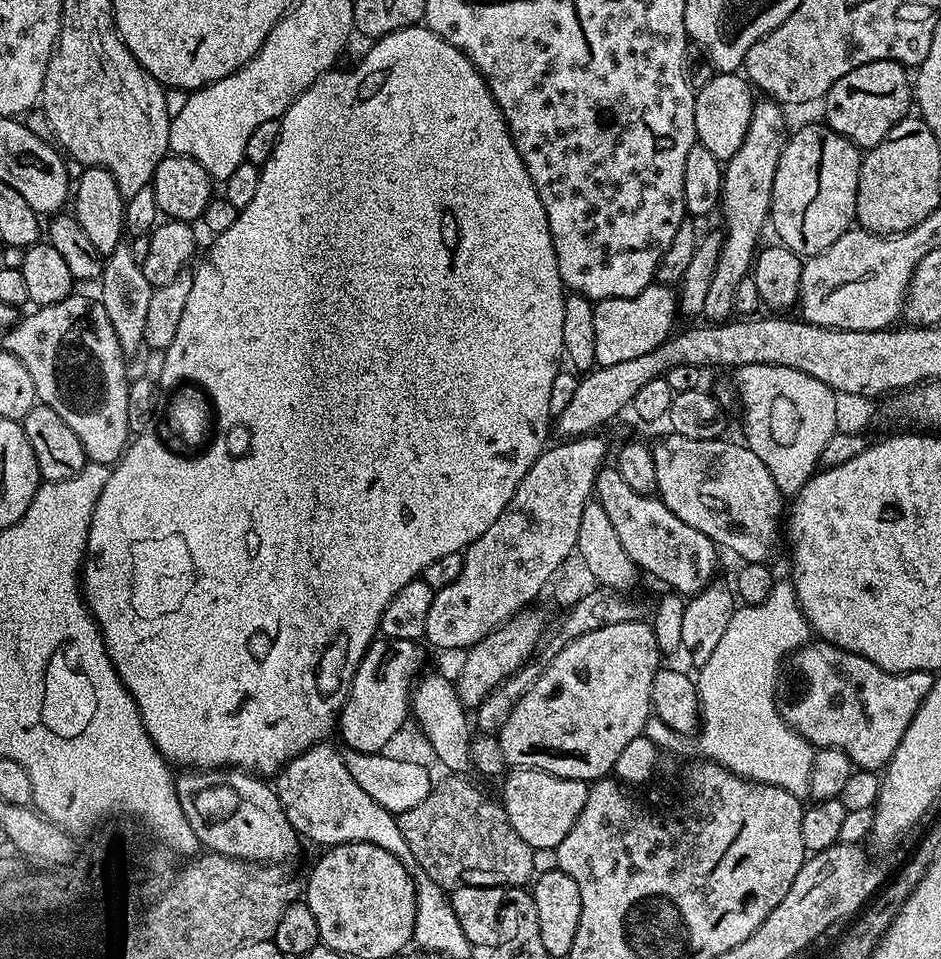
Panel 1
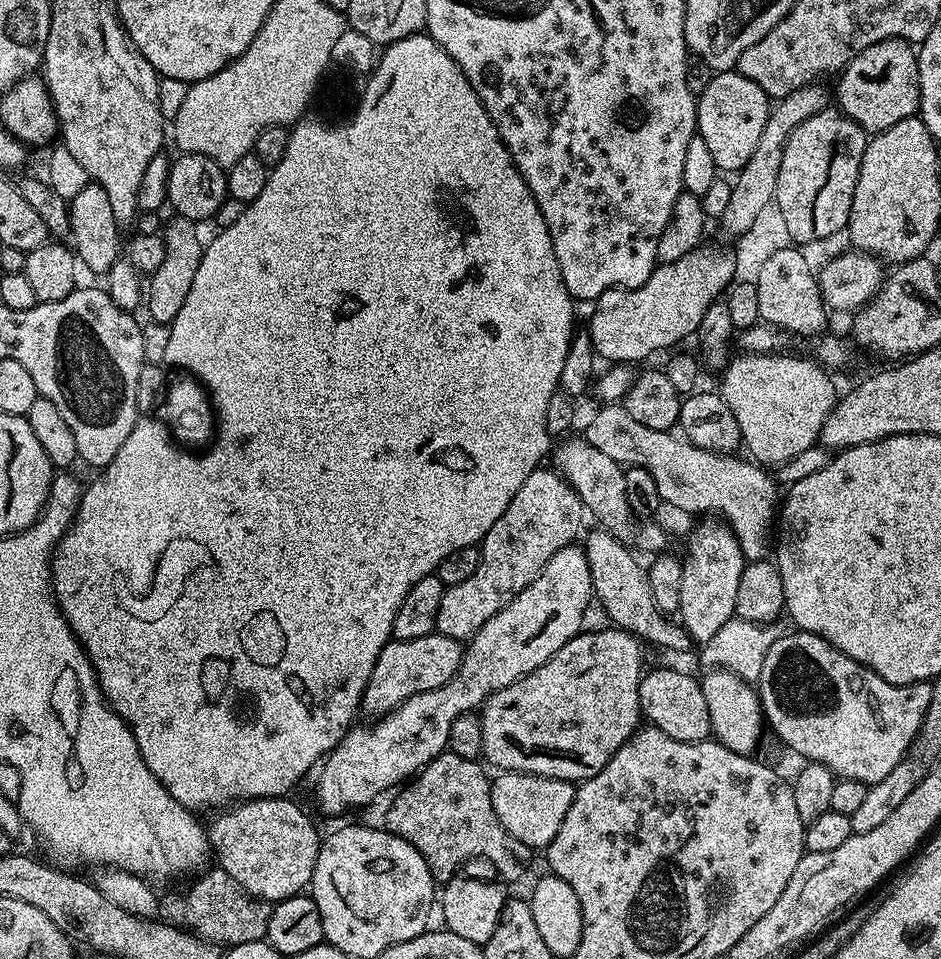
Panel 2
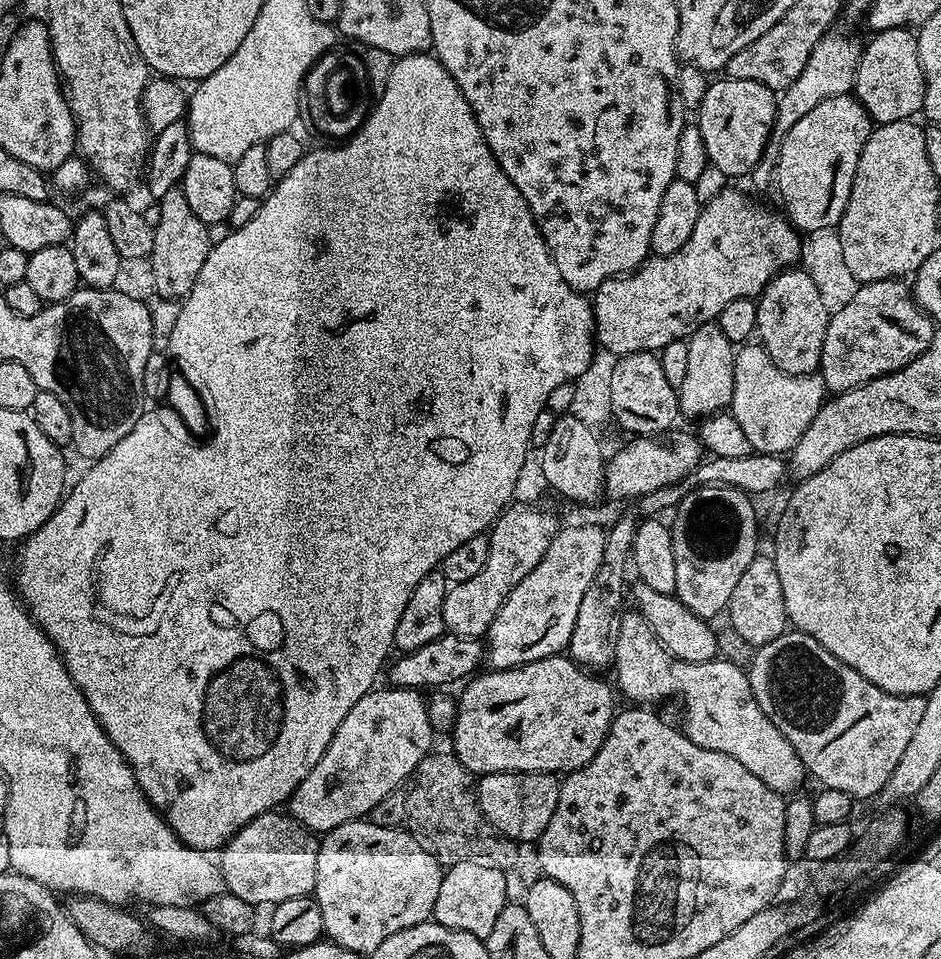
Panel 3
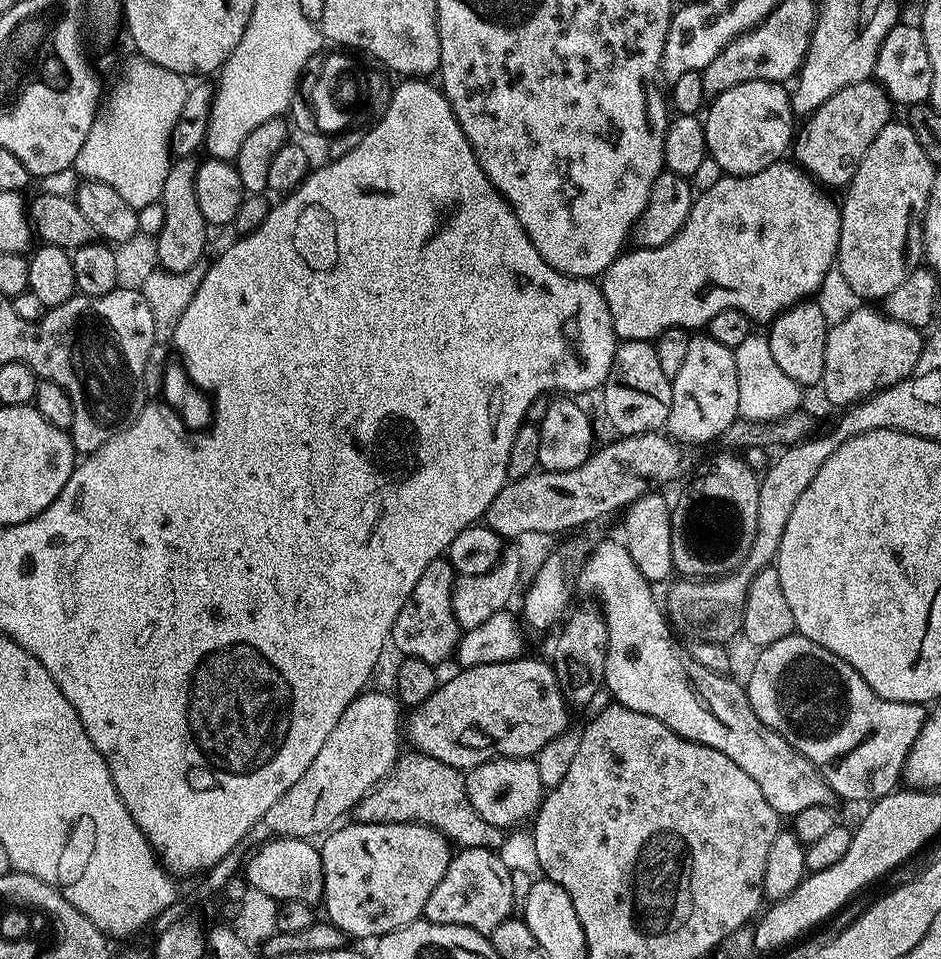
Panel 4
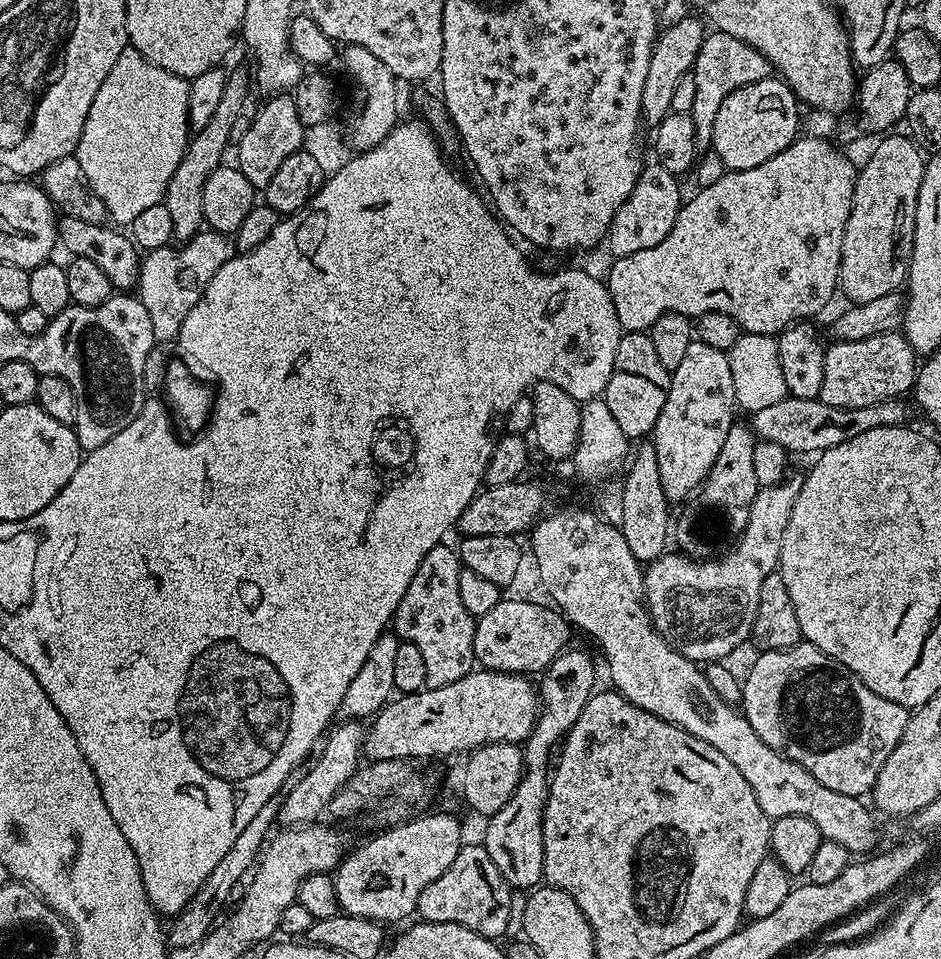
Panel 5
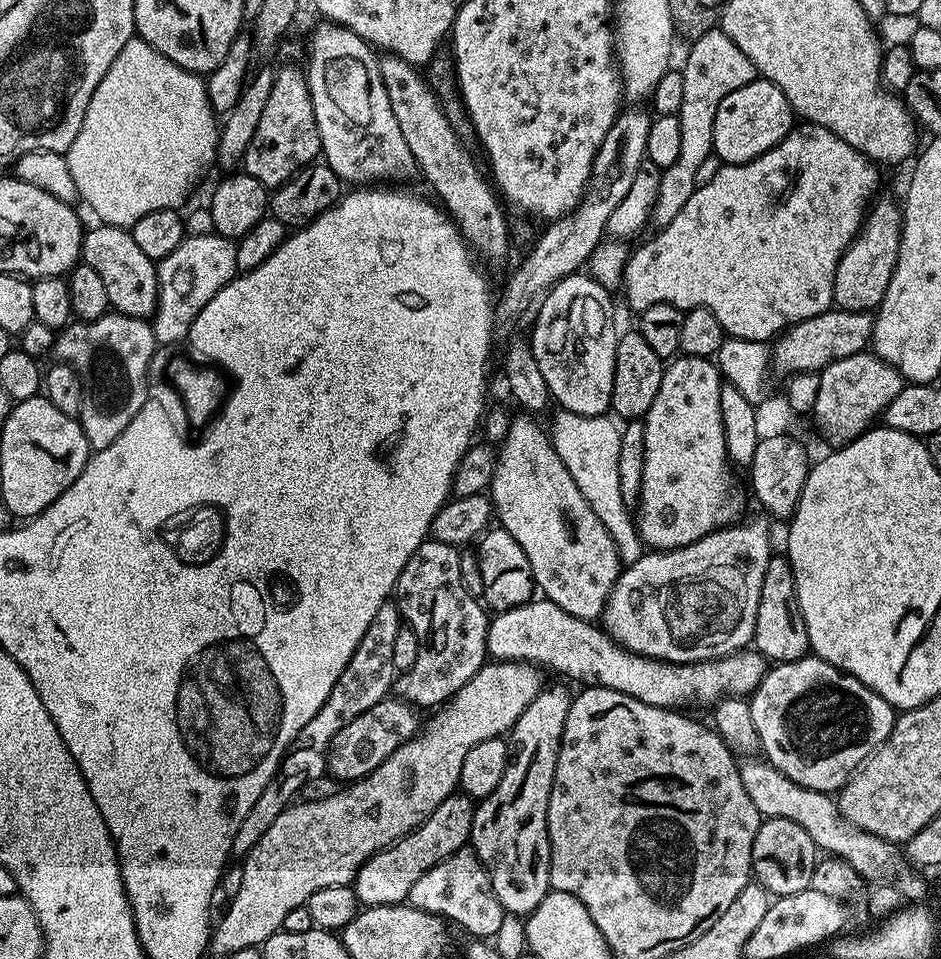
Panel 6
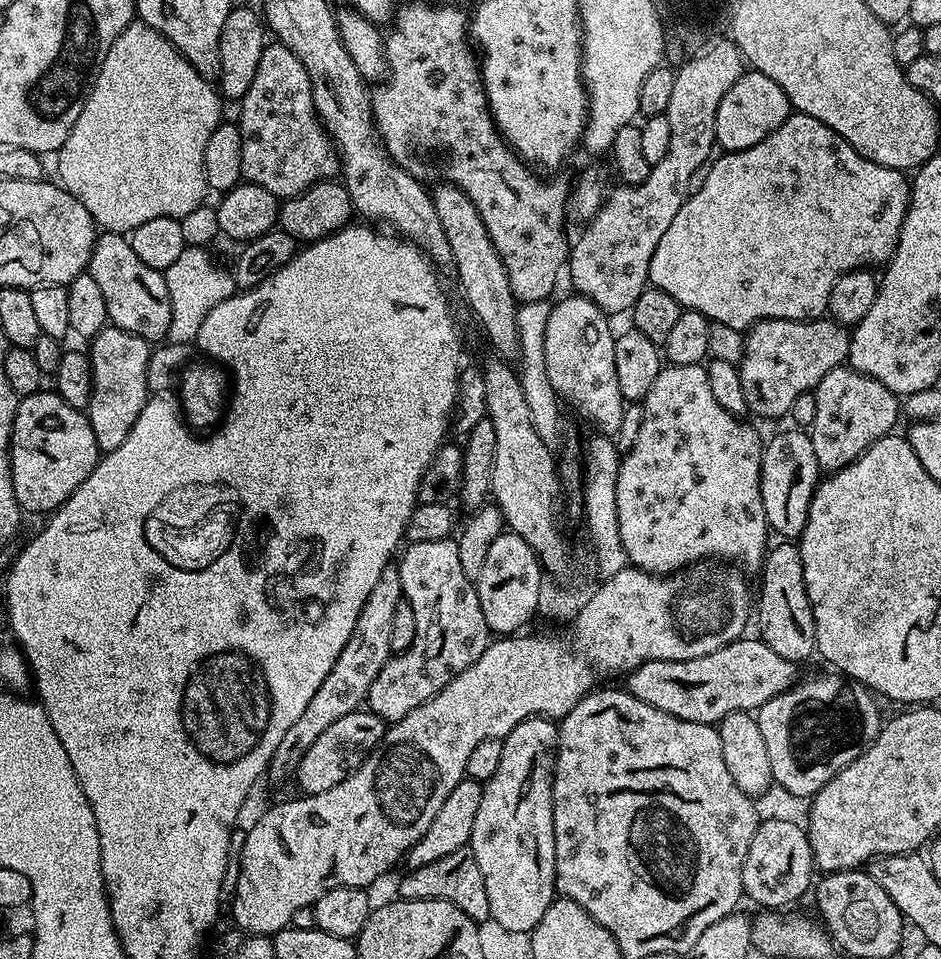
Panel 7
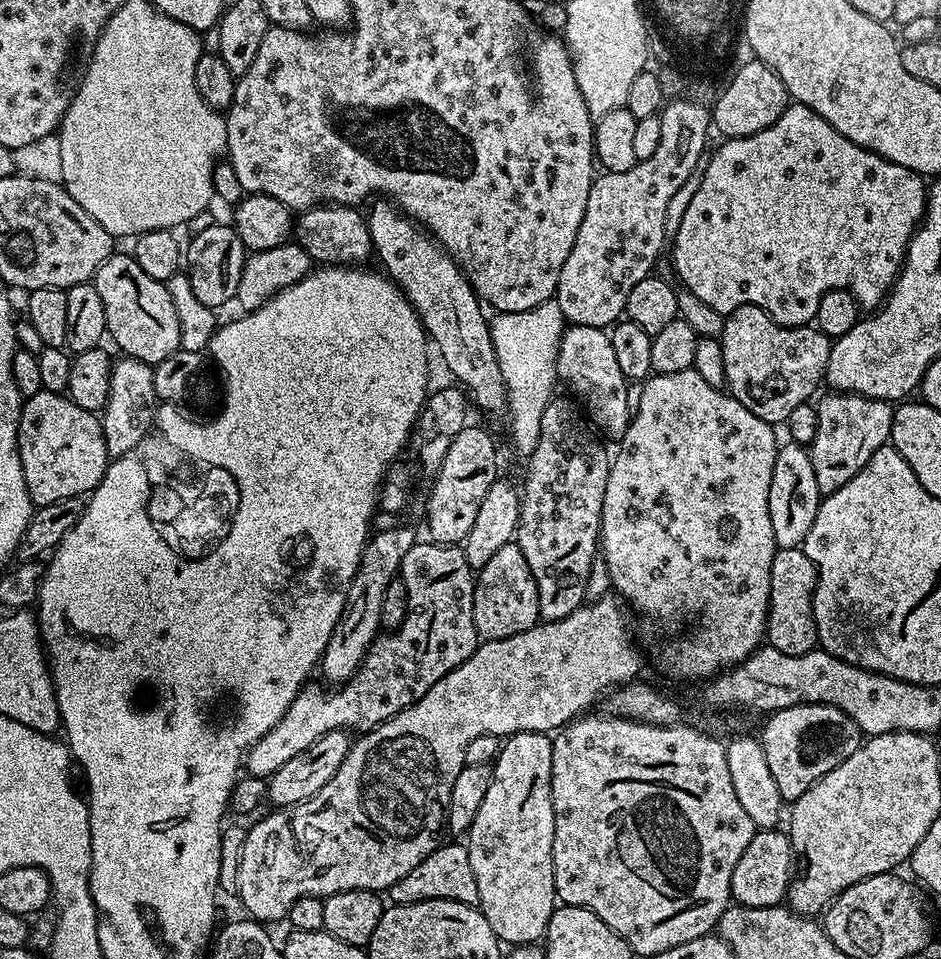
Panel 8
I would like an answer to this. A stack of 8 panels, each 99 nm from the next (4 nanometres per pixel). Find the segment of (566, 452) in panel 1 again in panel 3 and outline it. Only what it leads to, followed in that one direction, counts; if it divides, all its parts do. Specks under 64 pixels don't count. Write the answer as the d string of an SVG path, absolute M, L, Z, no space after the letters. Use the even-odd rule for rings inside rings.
M513 503L504 509L487 533L488 553L486 566L466 582L451 585L442 606L444 627L453 636L480 638L494 622L506 598L526 574L542 561L558 529L556 516L536 504Z

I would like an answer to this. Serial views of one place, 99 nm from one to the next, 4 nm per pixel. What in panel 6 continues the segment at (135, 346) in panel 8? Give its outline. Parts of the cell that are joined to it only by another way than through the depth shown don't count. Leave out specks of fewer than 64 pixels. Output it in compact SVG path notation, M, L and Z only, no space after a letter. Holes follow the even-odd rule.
M101 223L100 228L88 228L80 244L83 263L94 266L94 270L106 286L106 298L109 309L133 316L139 320L151 317L155 313L159 298L159 278L157 265L134 242L127 228L115 228L113 224Z

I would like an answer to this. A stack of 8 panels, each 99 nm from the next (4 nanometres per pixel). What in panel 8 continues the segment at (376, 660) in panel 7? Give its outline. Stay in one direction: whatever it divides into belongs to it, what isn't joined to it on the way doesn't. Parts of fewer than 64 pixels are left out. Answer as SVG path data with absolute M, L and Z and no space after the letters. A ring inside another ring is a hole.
M384 528L365 544L360 565L350 582L344 613L340 616L340 621L336 624L334 634L330 636L330 642L318 665L319 671L324 671L325 678L329 680L329 685L343 684L360 669L360 664L381 631L380 615L386 588L392 580L399 577L402 558L410 554L417 542L418 536L412 528Z

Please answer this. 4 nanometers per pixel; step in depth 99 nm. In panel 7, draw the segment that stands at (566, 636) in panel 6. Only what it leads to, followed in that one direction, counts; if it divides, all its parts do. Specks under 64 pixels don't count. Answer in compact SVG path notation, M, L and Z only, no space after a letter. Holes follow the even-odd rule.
M741 638L714 650L714 654L702 654L689 660L651 660L627 673L626 691L634 698L674 714L686 722L698 722L716 726L728 714L755 713L770 698L782 694L797 683L797 661L774 654L770 646L759 638Z

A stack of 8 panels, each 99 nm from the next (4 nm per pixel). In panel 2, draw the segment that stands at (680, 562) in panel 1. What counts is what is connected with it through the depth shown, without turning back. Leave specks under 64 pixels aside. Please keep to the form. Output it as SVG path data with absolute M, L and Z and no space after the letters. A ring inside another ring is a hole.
M570 438L561 439L555 445L556 464L554 463L554 468L576 491L578 498L584 503L587 515L591 519L593 516L597 520L595 523L601 529L609 532L621 543L631 546L637 553L663 553L667 549L664 547L668 544L668 536L664 533L663 526L655 524L657 521L652 518L637 518L626 502L626 478L622 465L609 455L602 454L585 438L568 439Z

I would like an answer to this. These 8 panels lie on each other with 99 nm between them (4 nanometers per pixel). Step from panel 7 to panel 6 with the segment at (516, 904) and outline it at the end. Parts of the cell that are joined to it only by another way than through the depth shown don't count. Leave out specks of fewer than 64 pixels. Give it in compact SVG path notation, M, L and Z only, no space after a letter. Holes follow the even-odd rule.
M560 684L541 687L540 692L522 710L518 722L514 722L510 733L510 755L508 765L502 774L502 782L482 801L476 804L476 813L472 823L470 847L476 857L482 861L490 874L490 886L498 894L505 913L518 917L527 917L534 911L538 902L546 898L550 891L550 842L548 841L548 803L550 790L554 782L554 770L558 766L558 750L562 742L562 730L566 726L566 714L572 705L573 693L567 692Z

